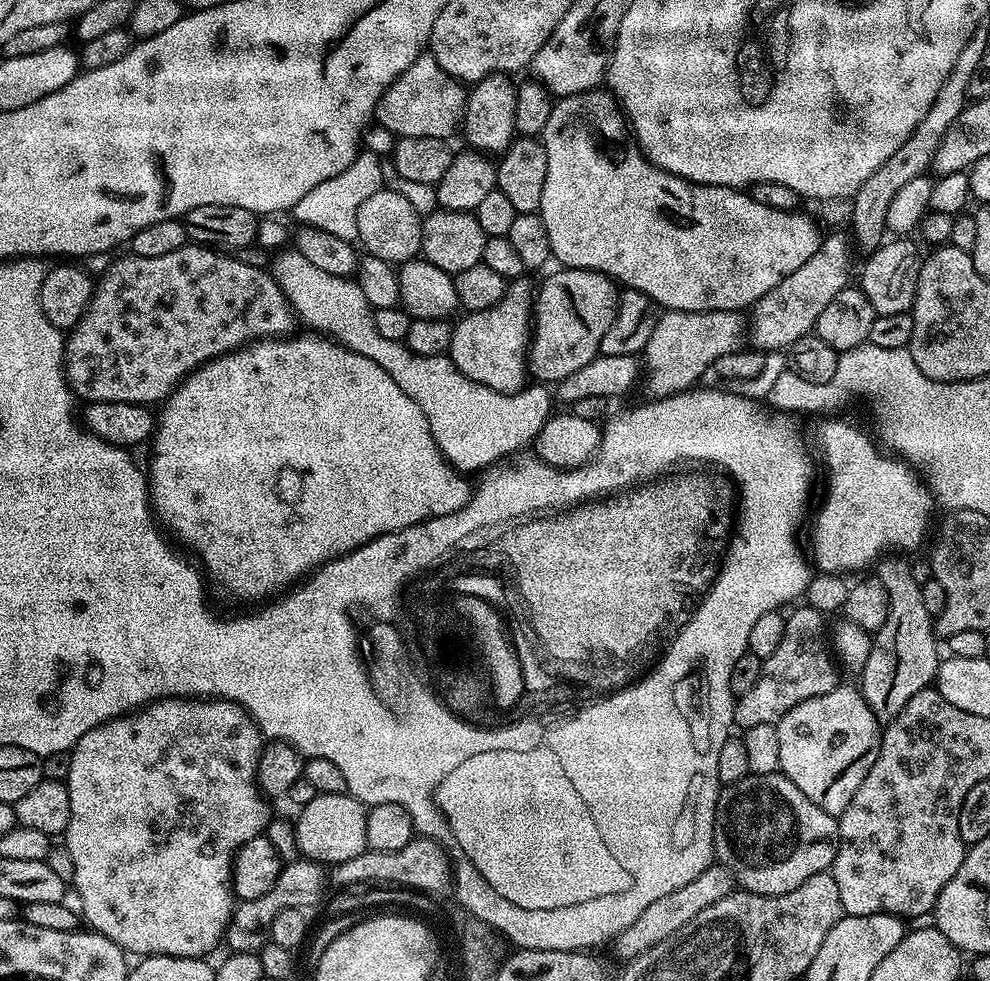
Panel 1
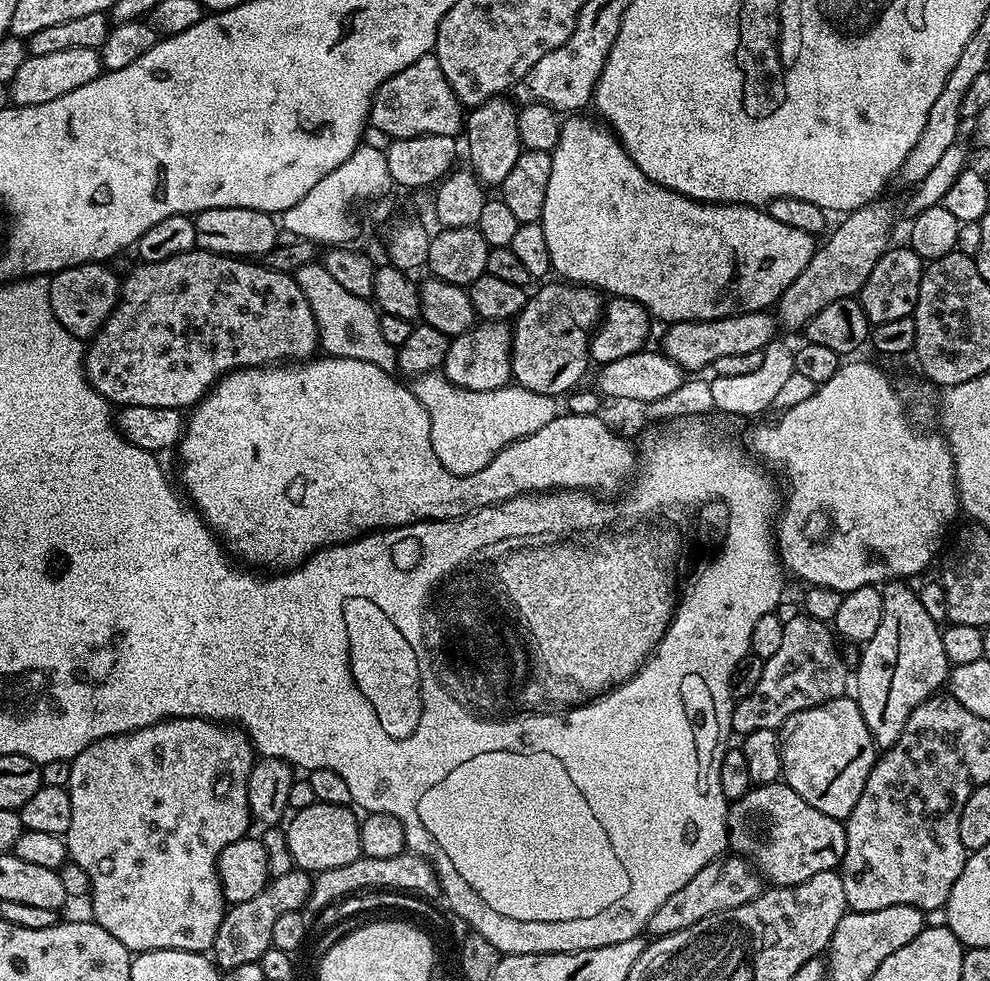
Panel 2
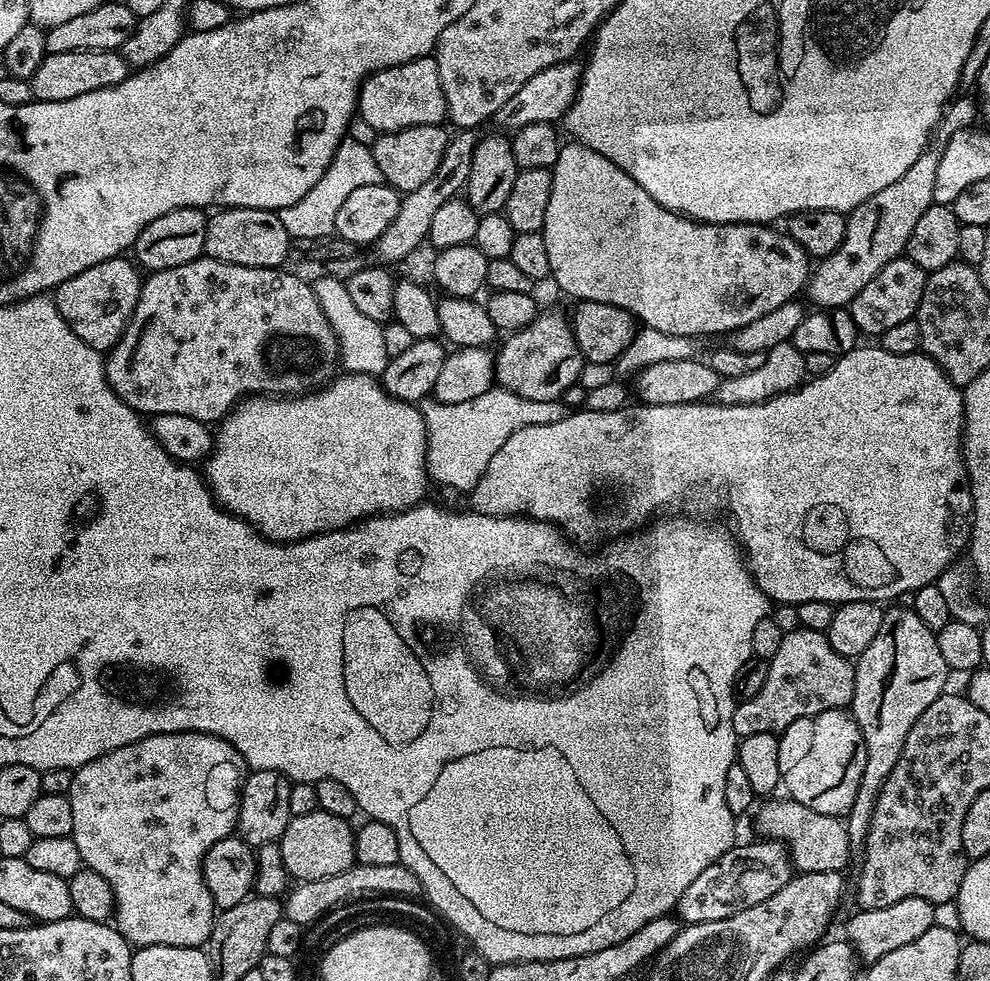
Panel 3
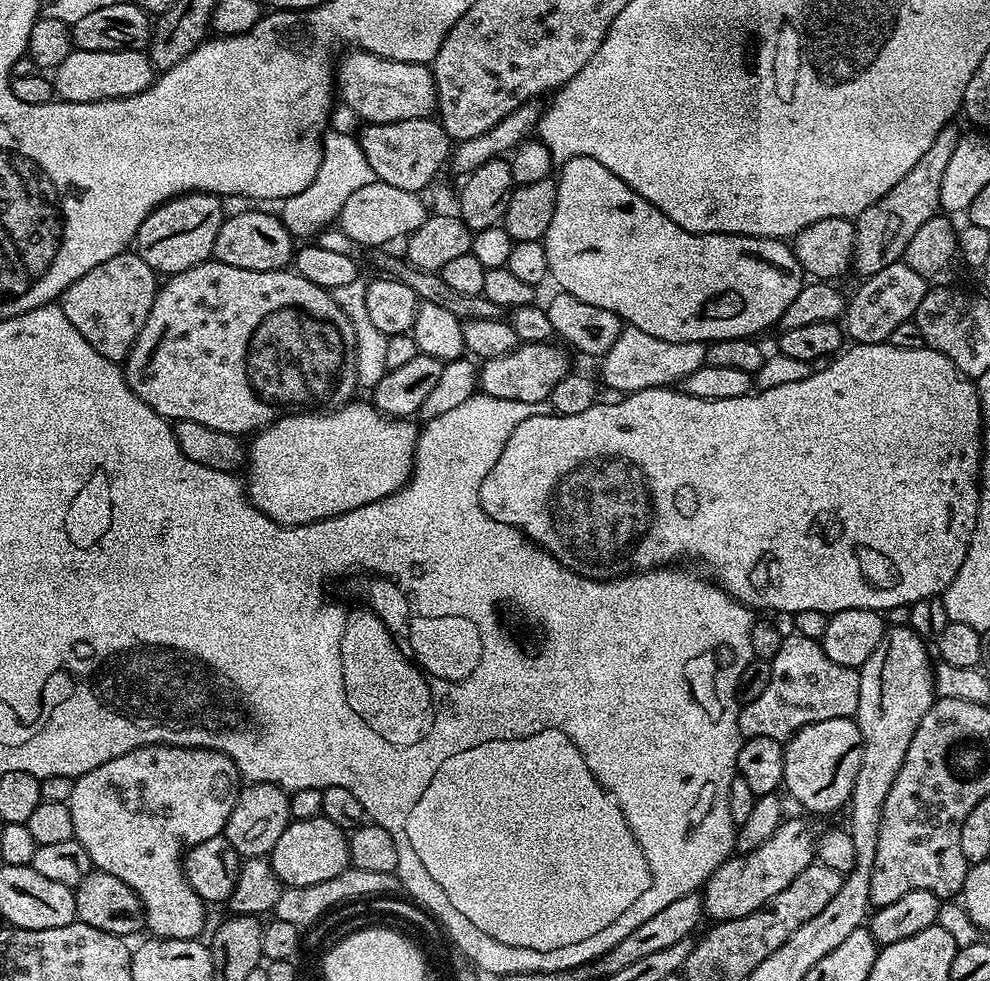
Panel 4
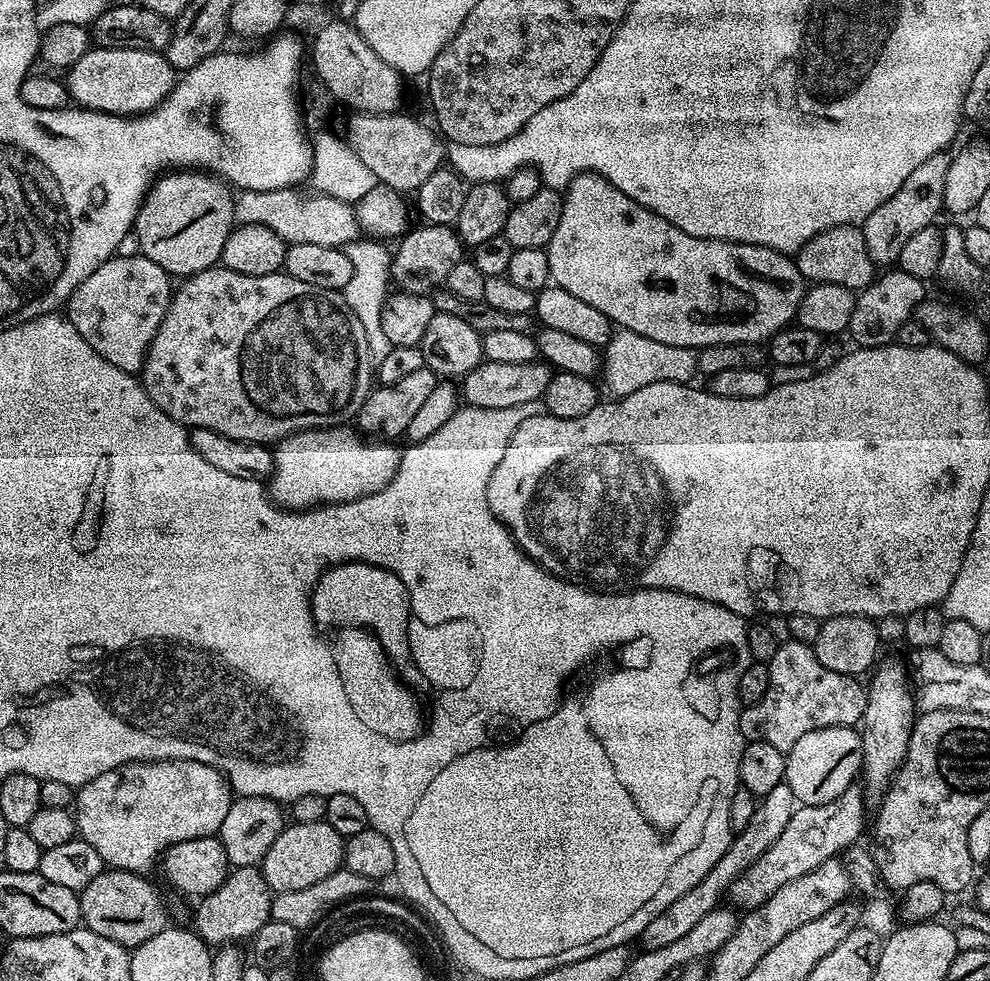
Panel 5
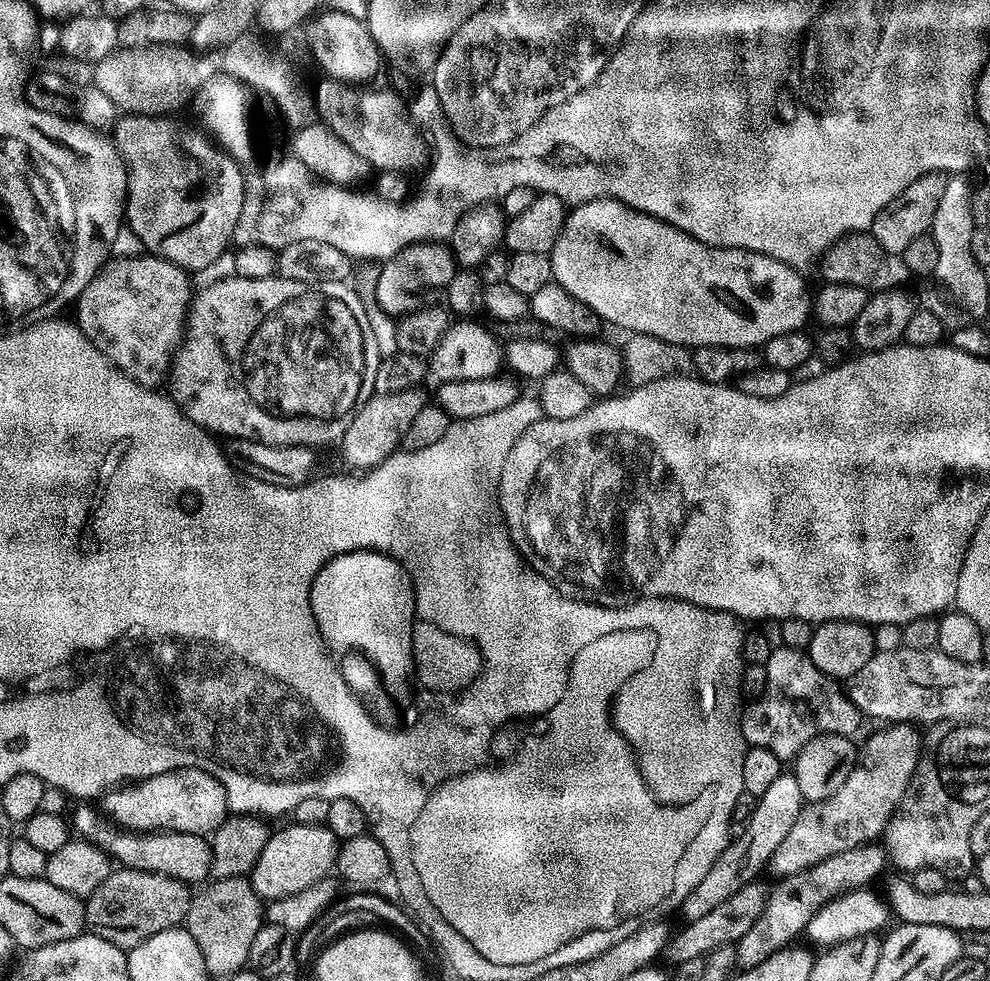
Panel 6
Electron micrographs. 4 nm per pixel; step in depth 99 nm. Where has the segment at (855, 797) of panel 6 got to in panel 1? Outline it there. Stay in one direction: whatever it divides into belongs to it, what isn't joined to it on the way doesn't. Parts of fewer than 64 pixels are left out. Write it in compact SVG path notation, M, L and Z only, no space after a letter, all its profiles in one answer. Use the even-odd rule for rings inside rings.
M719 862L712 863L706 870L702 870L702 874L698 874L698 878L694 878L694 882L686 882L686 886L674 890L674 894L666 894L662 898L657 898L651 906L646 906L646 910L638 914L638 922L622 930L622 934L616 937L614 947L617 954L624 959L624 962L635 960L637 956L653 948L659 940L670 938L670 934L682 930L682 926L686 926L686 922L694 918L694 914L726 898L732 891L734 891L734 881L731 874Z

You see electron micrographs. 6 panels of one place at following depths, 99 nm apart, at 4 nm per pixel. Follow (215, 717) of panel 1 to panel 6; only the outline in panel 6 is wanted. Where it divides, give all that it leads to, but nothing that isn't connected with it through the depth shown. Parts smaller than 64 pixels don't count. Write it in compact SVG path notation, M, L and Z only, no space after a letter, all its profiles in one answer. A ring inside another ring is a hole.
M176 768L173 772L151 776L149 780L134 782L118 789L113 789L105 795L105 811L110 812L109 817L121 827L134 828L139 824L138 816L151 816L149 824L156 830L169 830L173 832L196 832L202 837L216 831L218 825L229 819L228 799L226 790L210 774L206 774L200 768Z

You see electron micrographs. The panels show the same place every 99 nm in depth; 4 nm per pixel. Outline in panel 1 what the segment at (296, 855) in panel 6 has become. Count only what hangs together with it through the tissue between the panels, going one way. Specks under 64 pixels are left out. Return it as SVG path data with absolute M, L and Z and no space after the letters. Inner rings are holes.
M348 792L342 794L318 794L308 804L299 809L300 817L295 817L296 833L300 856L305 860L317 860L325 866L335 866L358 858L367 848L366 818L368 808L361 800L356 800Z

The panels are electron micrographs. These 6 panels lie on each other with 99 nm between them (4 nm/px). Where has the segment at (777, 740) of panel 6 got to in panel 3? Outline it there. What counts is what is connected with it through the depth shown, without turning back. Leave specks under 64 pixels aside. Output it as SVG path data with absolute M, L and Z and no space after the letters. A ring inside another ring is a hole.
M802 627L786 632L782 646L778 646L778 654L768 661L762 690L758 690L754 698L741 700L733 707L732 725L736 735L743 738L750 734L779 734L787 730L790 722L798 722L798 718L831 708L847 709L852 703L855 677L853 661L838 654L825 633Z

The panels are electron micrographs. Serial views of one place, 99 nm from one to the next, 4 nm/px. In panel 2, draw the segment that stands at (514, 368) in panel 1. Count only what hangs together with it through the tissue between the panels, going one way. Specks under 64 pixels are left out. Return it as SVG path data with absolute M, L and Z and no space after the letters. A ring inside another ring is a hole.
M477 322L461 336L451 337L446 350L442 375L450 382L454 382L454 386L462 386L466 390L485 392L509 387L512 380L512 328L504 322Z

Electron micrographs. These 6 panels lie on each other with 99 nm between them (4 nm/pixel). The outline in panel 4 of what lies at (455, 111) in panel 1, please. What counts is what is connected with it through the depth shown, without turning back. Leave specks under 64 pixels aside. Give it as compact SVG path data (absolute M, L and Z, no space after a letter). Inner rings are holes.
M352 50L334 72L338 96L356 116L368 124L389 124L431 117L437 111L436 79L427 63L387 60L375 52Z

